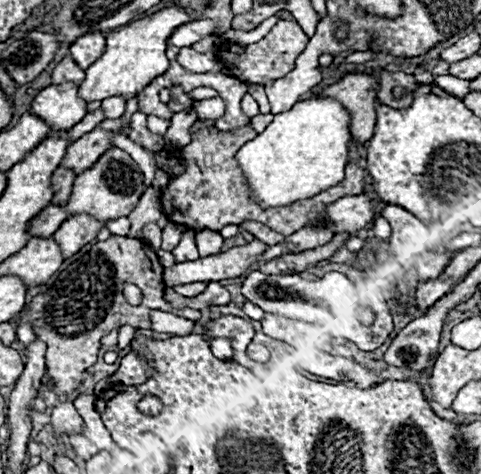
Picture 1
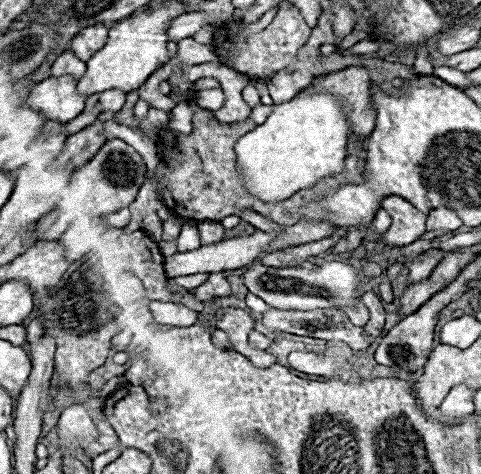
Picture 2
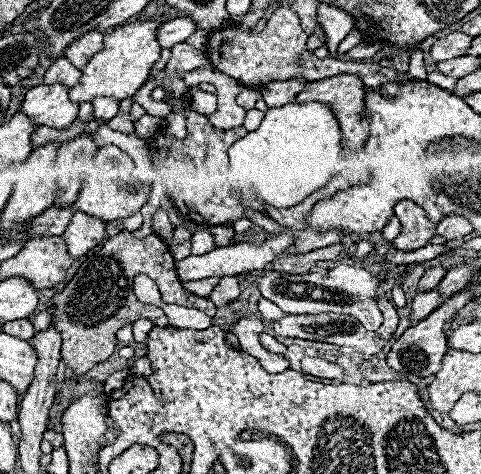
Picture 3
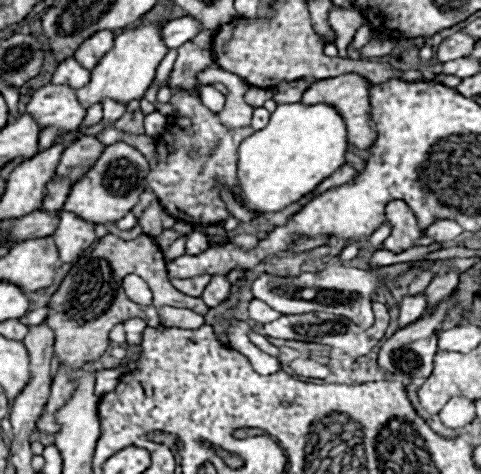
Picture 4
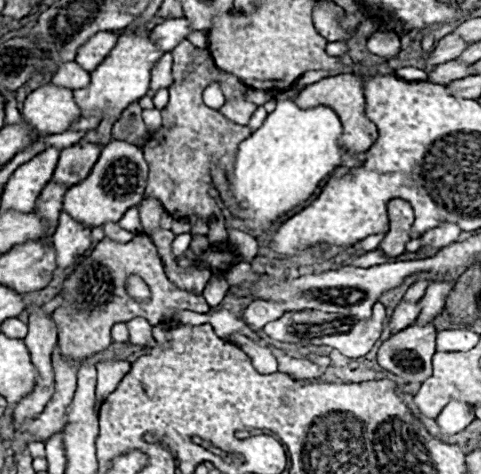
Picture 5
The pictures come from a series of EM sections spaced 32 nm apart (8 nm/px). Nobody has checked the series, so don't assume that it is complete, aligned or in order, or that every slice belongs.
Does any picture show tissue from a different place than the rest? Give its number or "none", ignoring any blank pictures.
none

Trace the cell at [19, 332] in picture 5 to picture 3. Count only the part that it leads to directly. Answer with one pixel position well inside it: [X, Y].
[20, 328]

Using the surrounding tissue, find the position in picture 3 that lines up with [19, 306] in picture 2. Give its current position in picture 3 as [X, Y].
[24, 300]

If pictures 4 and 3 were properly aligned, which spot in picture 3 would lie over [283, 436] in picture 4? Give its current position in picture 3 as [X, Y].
[292, 435]

